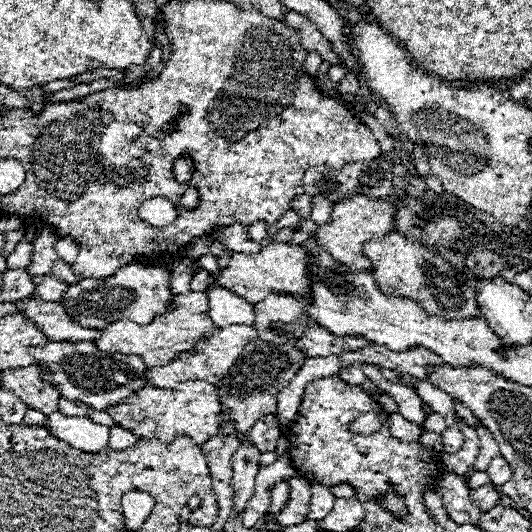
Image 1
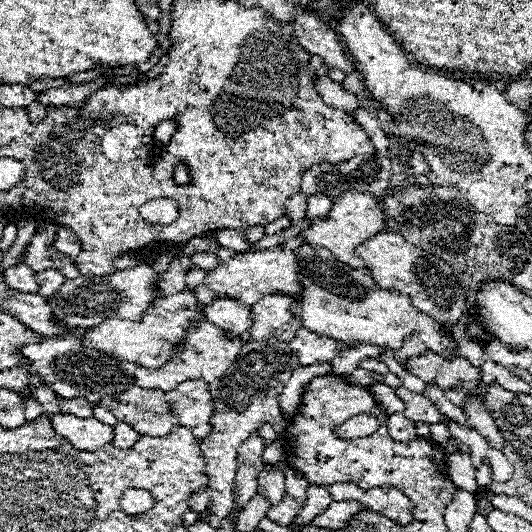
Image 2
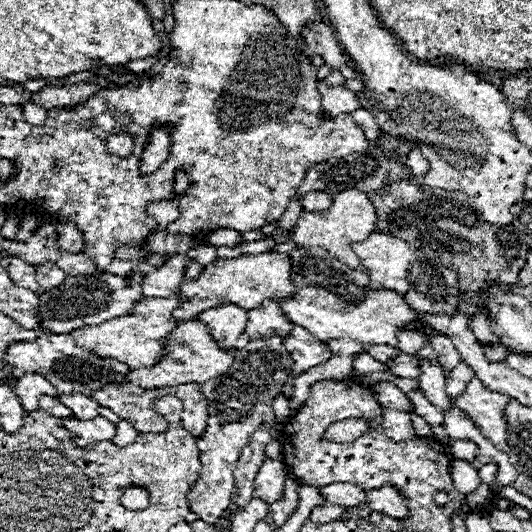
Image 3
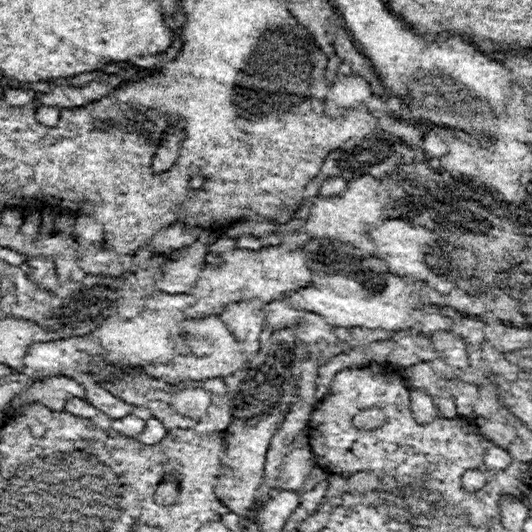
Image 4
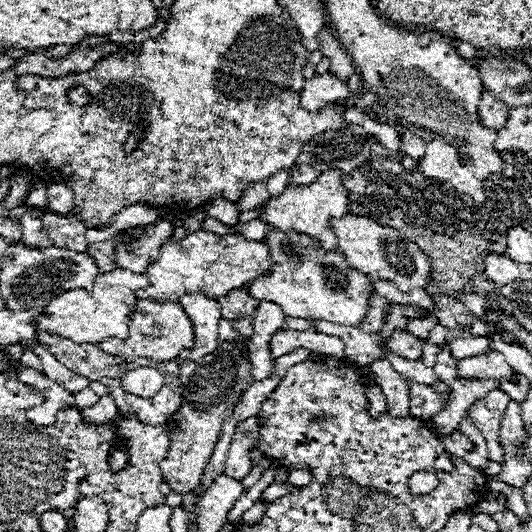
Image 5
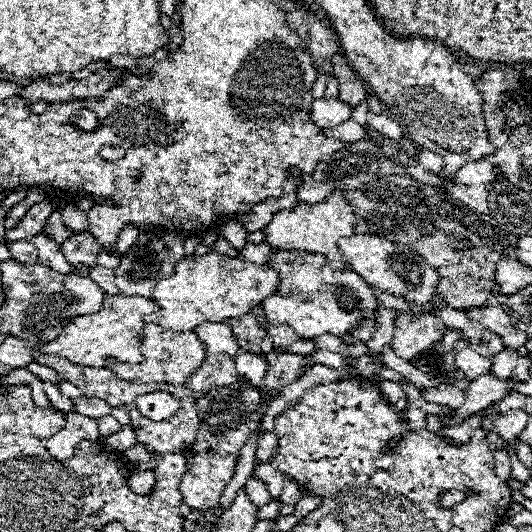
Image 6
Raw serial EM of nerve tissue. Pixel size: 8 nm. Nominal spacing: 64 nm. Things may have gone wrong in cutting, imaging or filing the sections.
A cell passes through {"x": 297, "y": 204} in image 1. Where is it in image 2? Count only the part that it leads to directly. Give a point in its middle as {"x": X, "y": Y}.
{"x": 297, "y": 205}

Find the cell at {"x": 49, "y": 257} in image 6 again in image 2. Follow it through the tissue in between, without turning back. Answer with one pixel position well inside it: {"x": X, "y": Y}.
{"x": 48, "y": 282}

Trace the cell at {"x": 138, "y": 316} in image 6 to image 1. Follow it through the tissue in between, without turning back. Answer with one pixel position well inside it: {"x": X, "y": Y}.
{"x": 158, "y": 344}

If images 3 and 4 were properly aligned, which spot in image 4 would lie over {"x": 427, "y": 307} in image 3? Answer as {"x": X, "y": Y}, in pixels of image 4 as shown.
{"x": 449, "y": 290}

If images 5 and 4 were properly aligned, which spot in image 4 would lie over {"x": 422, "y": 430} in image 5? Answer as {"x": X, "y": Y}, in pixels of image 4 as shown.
{"x": 471, "y": 428}

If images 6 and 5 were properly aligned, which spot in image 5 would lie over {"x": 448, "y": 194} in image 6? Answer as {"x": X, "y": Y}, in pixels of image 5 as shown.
{"x": 436, "y": 178}

